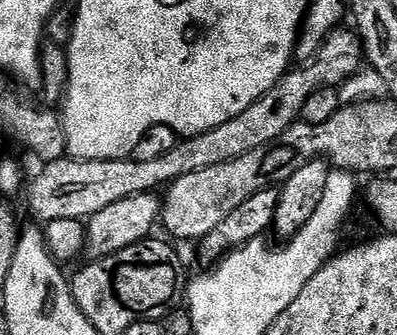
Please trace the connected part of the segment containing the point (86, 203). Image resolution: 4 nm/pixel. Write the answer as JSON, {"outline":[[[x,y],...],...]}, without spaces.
{"outline":[[[346,26],[335,28],[334,33],[322,43],[322,48],[303,63],[306,64],[303,68],[296,69],[297,67],[295,67],[293,70],[287,71],[286,75],[281,76],[276,82],[276,86],[272,86],[272,90],[268,90],[256,102],[252,102],[252,106],[248,106],[248,110],[244,110],[244,114],[207,132],[201,132],[195,136],[187,135],[185,138],[179,139],[174,148],[168,150],[168,154],[160,154],[160,158],[148,162],[136,162],[129,158],[125,160],[63,158],[47,163],[42,168],[43,172],[31,182],[30,189],[28,189],[29,184],[25,189],[25,192],[27,191],[26,204],[30,207],[31,214],[36,219],[42,220],[38,222],[49,222],[56,219],[74,219],[85,222],[90,219],[92,214],[100,214],[100,210],[112,206],[112,202],[121,202],[124,198],[132,198],[132,194],[154,192],[162,187],[165,189],[175,180],[184,178],[184,174],[196,174],[196,170],[208,170],[208,166],[220,166],[220,162],[232,162],[232,158],[240,158],[240,154],[248,154],[248,150],[260,150],[260,146],[271,144],[273,140],[280,138],[280,134],[284,134],[284,130],[299,123],[301,110],[304,109],[304,104],[308,98],[312,97],[312,94],[326,89],[337,89],[339,85],[345,83],[350,76],[359,71],[360,40],[350,28],[349,30],[346,29]]]}

